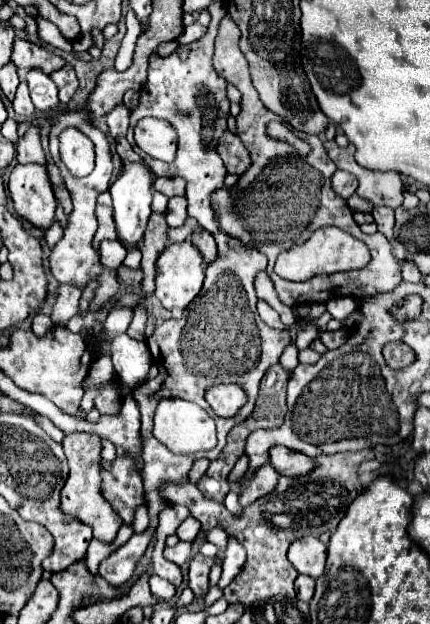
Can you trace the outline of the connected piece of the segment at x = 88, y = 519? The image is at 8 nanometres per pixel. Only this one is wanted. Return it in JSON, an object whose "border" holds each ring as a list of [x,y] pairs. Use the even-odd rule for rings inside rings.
{"border":[[[87,432],[65,434],[63,450],[69,462],[69,478],[61,490],[61,506],[59,506],[61,512],[75,516],[77,520],[81,520],[81,524],[91,526],[95,540],[111,544],[117,536],[117,530],[121,528],[121,520],[113,512],[113,508],[103,500],[103,496],[99,496],[99,460],[101,460],[99,438]]]}

